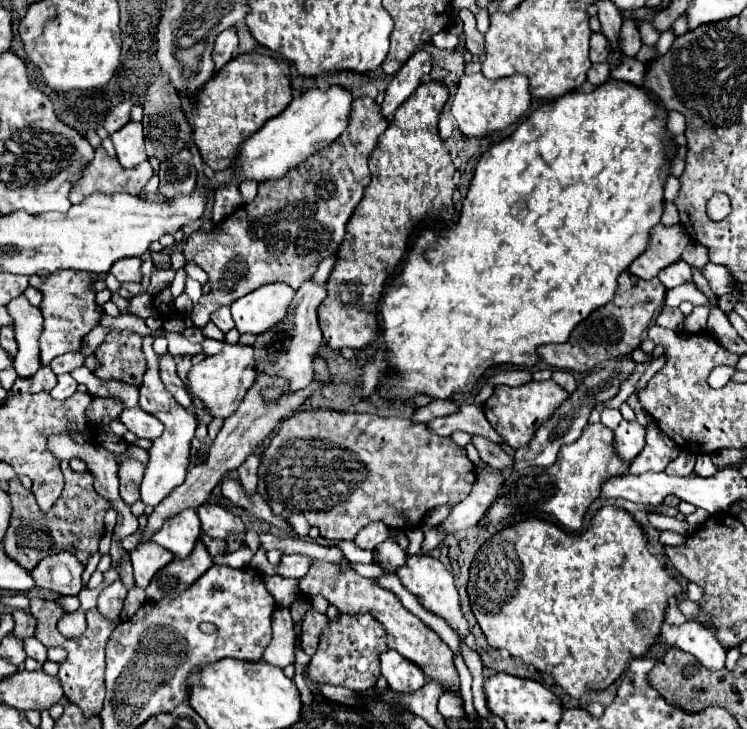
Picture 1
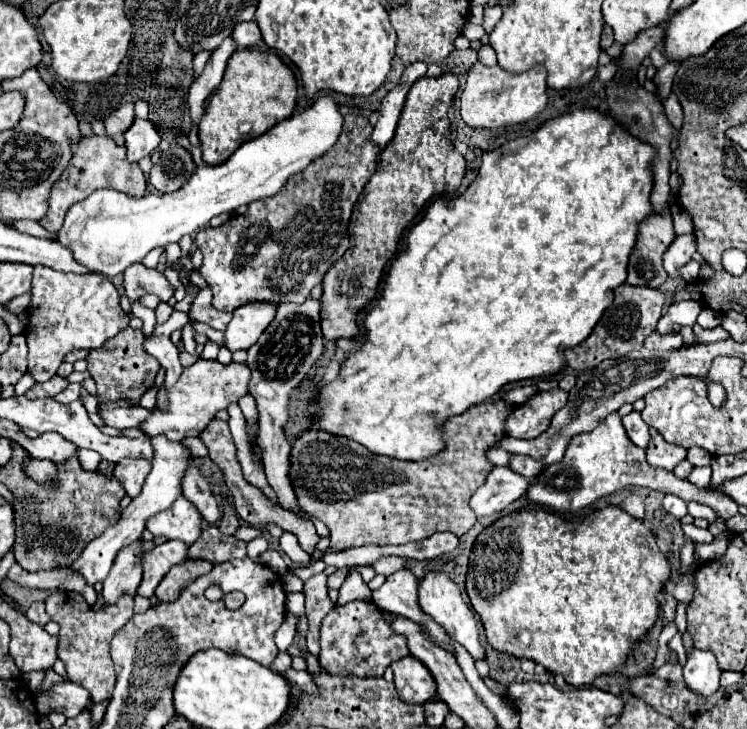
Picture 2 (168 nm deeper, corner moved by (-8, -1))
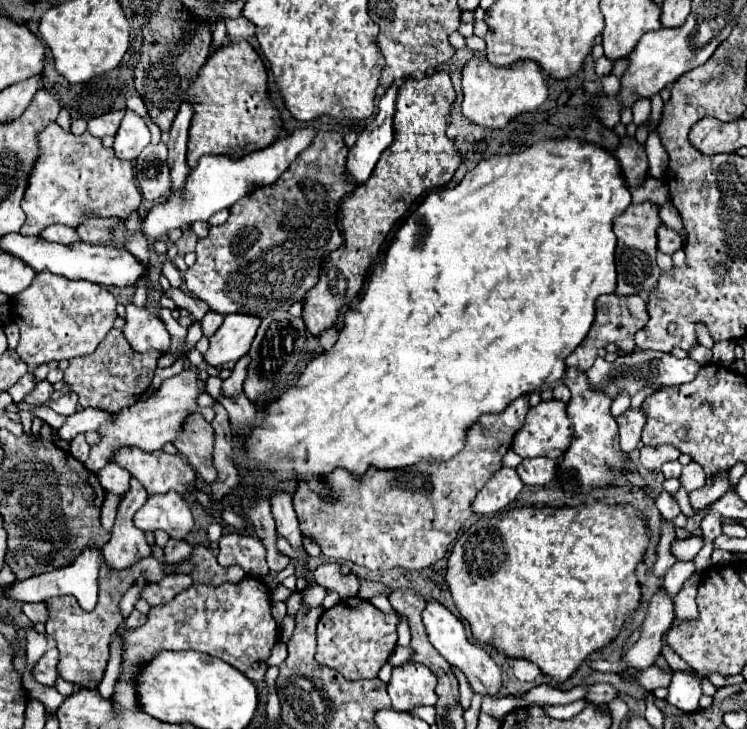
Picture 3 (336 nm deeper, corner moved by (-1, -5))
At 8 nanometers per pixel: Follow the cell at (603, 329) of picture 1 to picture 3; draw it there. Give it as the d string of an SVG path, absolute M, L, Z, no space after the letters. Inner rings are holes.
M618 294L600 296L596 300L596 318L592 322L592 328L590 328L588 336L582 340L582 344L566 358L566 366L576 366L580 370L588 370L594 364L598 350L604 348L608 342L614 342L620 348L620 352L632 352L636 348L634 334L644 324L646 324L646 304L640 296L618 296Z

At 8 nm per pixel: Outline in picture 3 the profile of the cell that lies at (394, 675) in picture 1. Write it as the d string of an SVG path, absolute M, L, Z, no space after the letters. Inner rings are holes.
M406 662L392 670L388 696L396 710L412 710L418 706L434 706L438 702L434 688L436 678L426 666Z

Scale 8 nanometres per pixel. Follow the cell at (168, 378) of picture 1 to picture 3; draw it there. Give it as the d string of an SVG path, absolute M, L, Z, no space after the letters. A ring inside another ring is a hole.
M134 304L126 306L126 324L122 328L130 346L138 352L146 352L150 348L168 352L170 334L164 322L148 308L136 308Z

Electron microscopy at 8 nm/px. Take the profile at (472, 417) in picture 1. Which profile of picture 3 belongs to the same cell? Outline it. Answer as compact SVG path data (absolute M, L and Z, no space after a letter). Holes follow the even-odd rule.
M636 350L634 354L628 356L620 356L616 362L606 362L604 358L596 358L594 366L586 372L590 378L590 384L598 390L604 390L610 398L614 398L618 392L628 392L628 394L636 394L638 390L642 390L644 386L652 386L652 384L662 384L662 386L674 386L674 384L686 384L690 382L700 370L700 364L692 358L684 358L678 360L672 354L666 352L652 352L652 350Z

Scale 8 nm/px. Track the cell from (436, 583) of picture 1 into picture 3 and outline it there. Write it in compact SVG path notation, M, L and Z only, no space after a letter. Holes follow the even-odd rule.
M430 600L422 612L422 618L424 618L424 626L426 626L426 634L428 634L428 640L430 644L438 650L438 654L450 664L450 666L456 666L458 670L464 672L472 692L476 694L482 694L482 696L496 696L498 690L502 688L502 674L500 674L500 668L496 666L496 662L488 656L488 652L478 646L478 644L472 644L468 638L466 638L466 630L464 630L464 624L450 612L446 610L442 604Z

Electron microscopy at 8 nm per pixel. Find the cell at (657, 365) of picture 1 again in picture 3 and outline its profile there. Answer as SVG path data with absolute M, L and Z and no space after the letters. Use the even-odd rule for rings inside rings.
M660 444L660 446L642 446L640 448L640 464L650 470L650 472L656 472L660 470L660 466L664 462L670 462L670 460L678 460L680 456L680 450L676 446L670 446L670 444Z

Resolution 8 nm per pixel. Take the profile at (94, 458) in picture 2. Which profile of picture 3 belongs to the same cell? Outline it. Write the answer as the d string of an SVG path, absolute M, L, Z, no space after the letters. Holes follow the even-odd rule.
M184 370L182 374L162 382L162 386L158 388L156 394L152 394L148 398L140 398L134 406L122 408L120 412L112 414L110 422L100 424L98 433L102 439L96 446L90 448L90 456L84 466L90 472L98 472L104 464L108 464L112 460L115 450L126 448L126 446L140 448L144 452L160 450L166 442L174 440L174 434L178 434L178 430L182 430L182 422L190 414L190 410L198 408L198 404L196 404L198 394L200 394L198 376L194 370Z

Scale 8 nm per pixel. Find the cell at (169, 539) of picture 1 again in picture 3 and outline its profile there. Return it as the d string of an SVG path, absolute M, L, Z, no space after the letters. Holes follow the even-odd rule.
M170 490L166 494L148 496L146 504L134 514L134 526L142 532L164 530L170 538L180 540L192 530L194 520L184 496Z

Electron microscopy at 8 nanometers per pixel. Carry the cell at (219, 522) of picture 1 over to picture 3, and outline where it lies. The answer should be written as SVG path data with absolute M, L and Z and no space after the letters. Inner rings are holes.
M122 448L116 456L114 456L114 462L122 468L126 468L134 478L138 478L148 494L164 494L168 490L176 490L180 492L182 496L188 496L188 490L186 490L186 484L192 484L194 486L194 480L196 480L196 474L190 466L186 466L186 462L182 462L182 456L170 456L162 450L158 452L142 452L142 450L134 450L134 448Z

